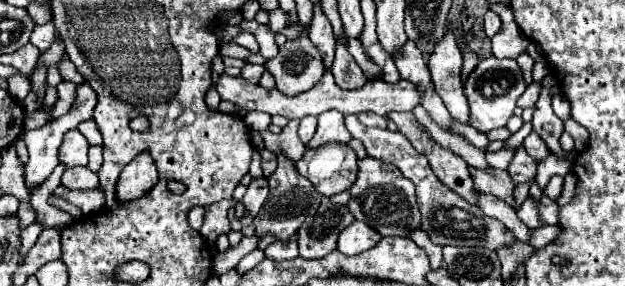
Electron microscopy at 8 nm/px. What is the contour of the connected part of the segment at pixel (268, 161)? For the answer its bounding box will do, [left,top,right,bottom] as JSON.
[259,150,277,178]

